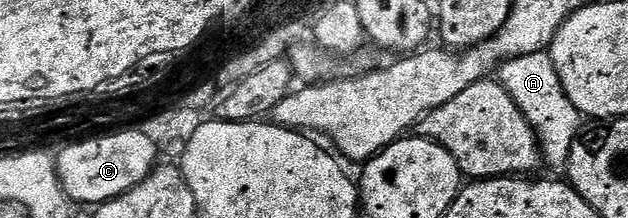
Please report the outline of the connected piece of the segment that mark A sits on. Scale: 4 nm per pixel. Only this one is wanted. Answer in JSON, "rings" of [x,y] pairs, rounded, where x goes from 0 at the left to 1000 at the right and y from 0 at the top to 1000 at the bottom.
{"rings":[[[857,234],[806,275],[793,312],[791,372],[806,408],[811,445],[817,445],[823,500],[830,500],[836,555],[842,555],[852,601],[863,743],[869,761],[873,748],[877,766],[901,771],[912,647],[925,596],[925,532],[893,390],[876,248],[871,234]]]}

